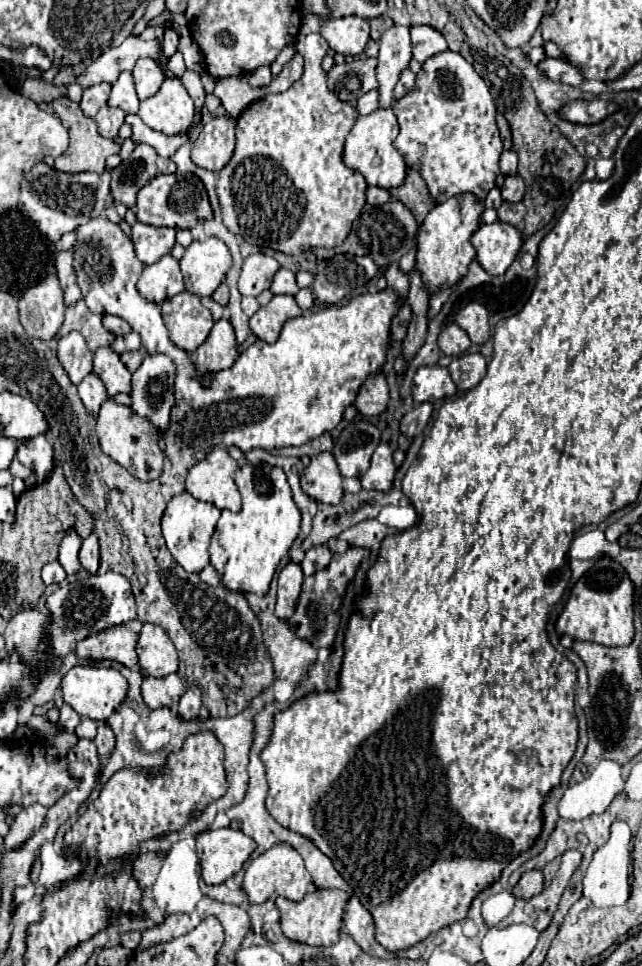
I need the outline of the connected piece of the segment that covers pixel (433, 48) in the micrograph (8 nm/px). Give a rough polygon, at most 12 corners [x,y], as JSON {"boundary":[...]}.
{"boundary":[[428,25],[410,27],[414,59],[424,63],[448,49]]}

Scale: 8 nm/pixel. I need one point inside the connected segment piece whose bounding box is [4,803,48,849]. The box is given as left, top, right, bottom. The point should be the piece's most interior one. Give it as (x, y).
(27, 822)

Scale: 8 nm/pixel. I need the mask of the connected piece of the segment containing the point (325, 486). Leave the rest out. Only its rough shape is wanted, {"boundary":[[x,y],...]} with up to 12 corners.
{"boundary":[[330,453],[314,455],[302,491],[338,505],[342,475]]}

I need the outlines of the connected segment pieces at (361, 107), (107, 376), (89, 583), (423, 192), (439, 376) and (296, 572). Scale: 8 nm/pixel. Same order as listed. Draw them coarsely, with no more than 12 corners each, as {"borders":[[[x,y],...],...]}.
{"borders":[[[368,91],[358,99],[356,111],[360,115],[374,113],[378,91]],[[112,349],[96,351],[94,371],[110,397],[132,391],[130,371]],[[120,573],[80,575],[48,597],[52,649],[136,619]],[[408,169],[404,187],[392,189],[422,225],[436,207],[428,185]],[[420,367],[412,397],[418,403],[452,397],[446,367]],[[298,563],[278,575],[276,615],[288,619],[296,611],[304,575]]]}

